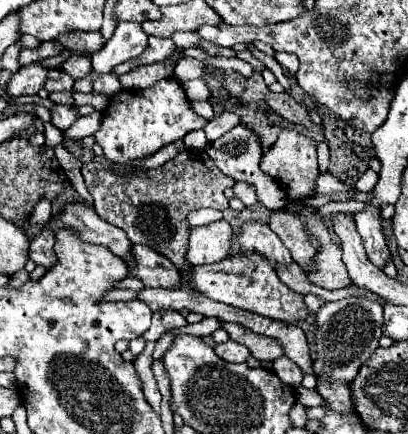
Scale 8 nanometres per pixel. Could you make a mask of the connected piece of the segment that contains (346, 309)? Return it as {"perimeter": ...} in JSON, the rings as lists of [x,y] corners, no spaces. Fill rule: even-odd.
{"perimeter":[[[345,298],[339,302],[327,302],[317,314],[317,356],[313,362],[317,376],[327,376],[331,382],[351,384],[363,362],[369,360],[373,350],[379,348],[383,306],[369,298]]]}

